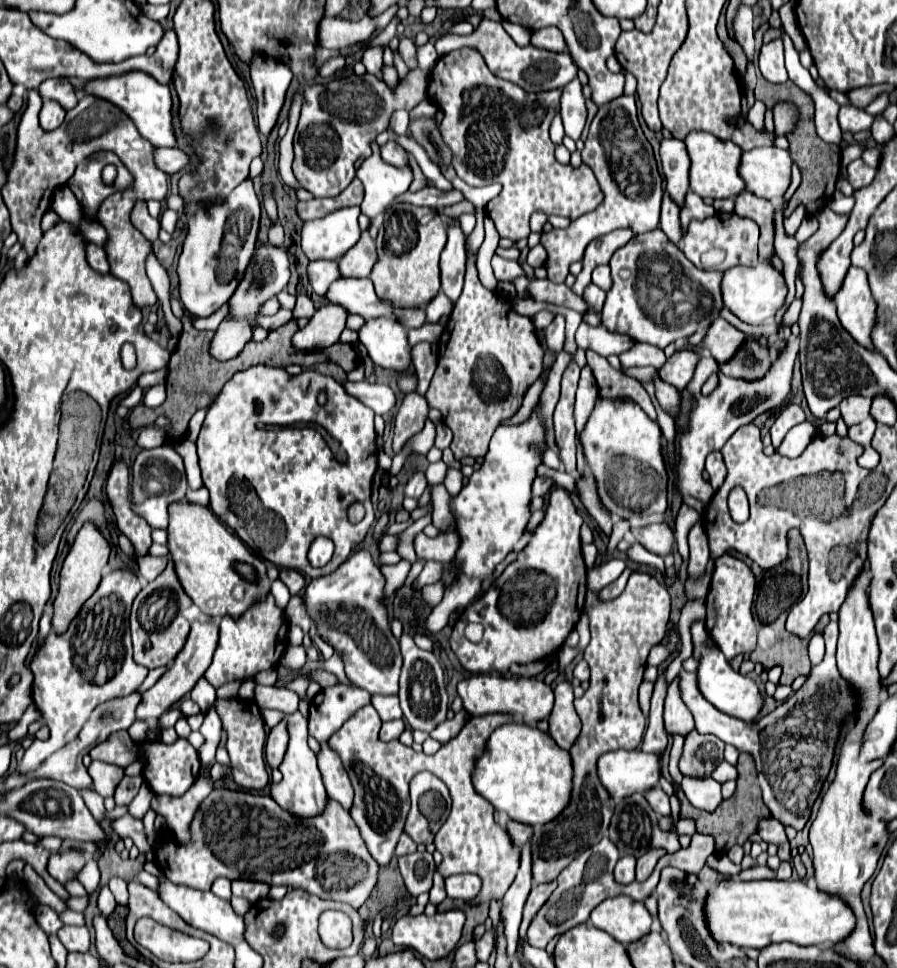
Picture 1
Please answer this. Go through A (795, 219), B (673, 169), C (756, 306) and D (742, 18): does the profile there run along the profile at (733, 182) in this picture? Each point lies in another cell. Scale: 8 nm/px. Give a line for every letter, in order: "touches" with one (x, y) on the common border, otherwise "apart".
A: apart
B: touches (690, 163)
C: apart
D: apart

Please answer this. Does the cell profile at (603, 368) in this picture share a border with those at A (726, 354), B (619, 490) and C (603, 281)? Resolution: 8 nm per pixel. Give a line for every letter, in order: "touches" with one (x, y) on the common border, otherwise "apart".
A: apart
B: touches (632, 402)
C: apart

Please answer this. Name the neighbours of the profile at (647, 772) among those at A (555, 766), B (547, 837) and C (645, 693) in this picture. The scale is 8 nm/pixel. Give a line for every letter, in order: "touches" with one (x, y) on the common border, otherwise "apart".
A: apart
B: touches (597, 770)
C: apart

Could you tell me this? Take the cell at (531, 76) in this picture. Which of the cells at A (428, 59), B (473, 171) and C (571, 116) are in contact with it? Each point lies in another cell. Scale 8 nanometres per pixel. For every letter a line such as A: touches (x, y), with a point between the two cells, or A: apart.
A: touches (436, 49)
B: touches (496, 74)
C: touches (569, 82)

